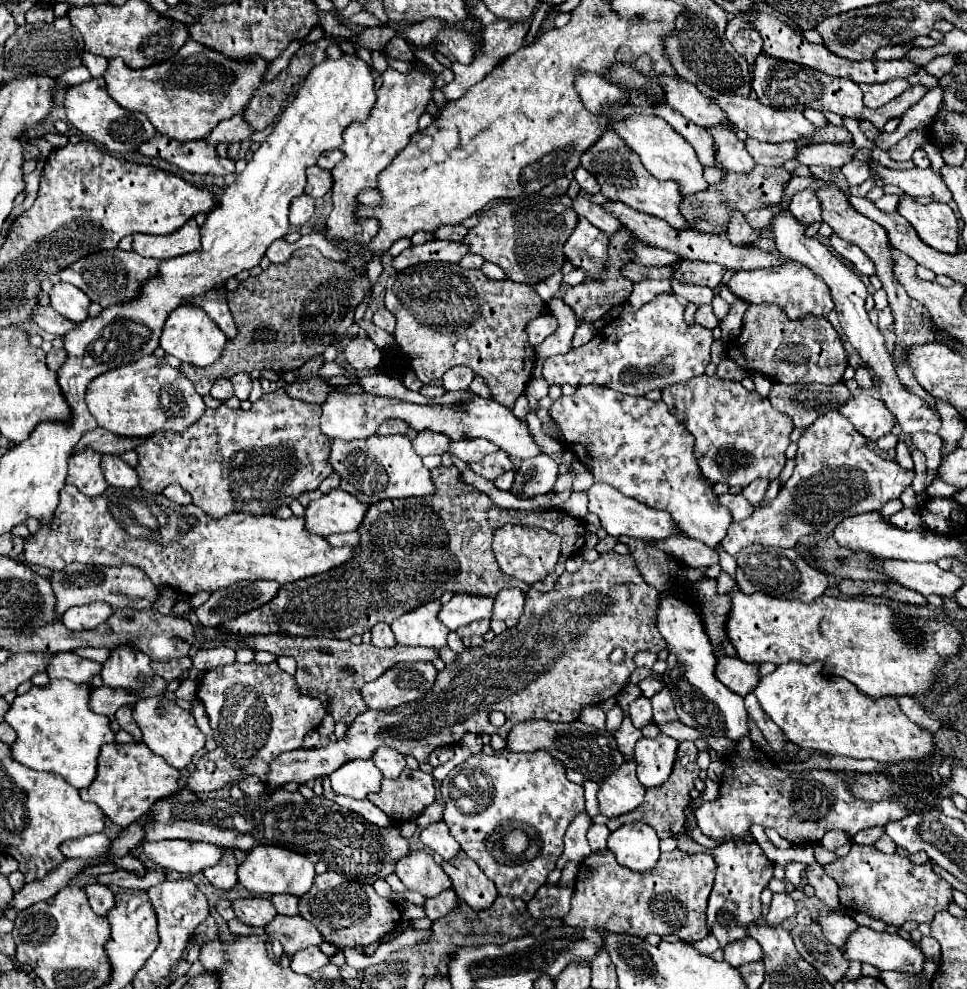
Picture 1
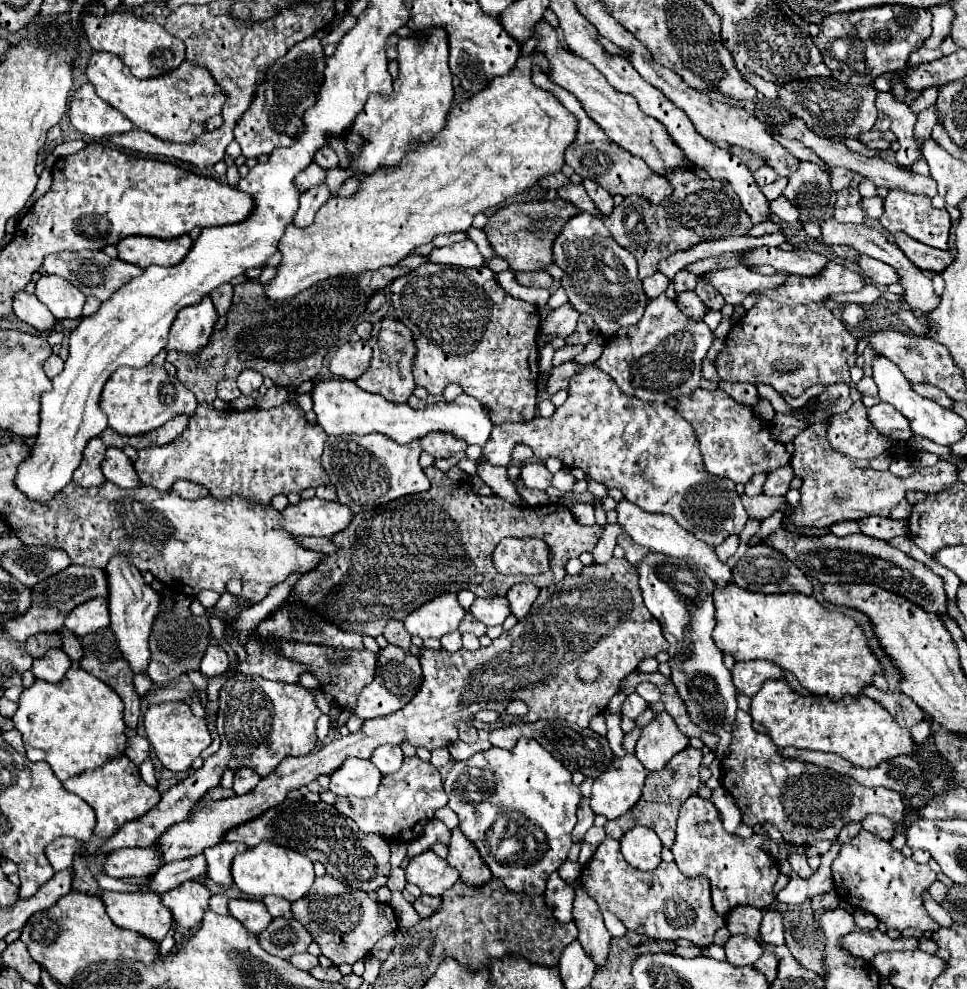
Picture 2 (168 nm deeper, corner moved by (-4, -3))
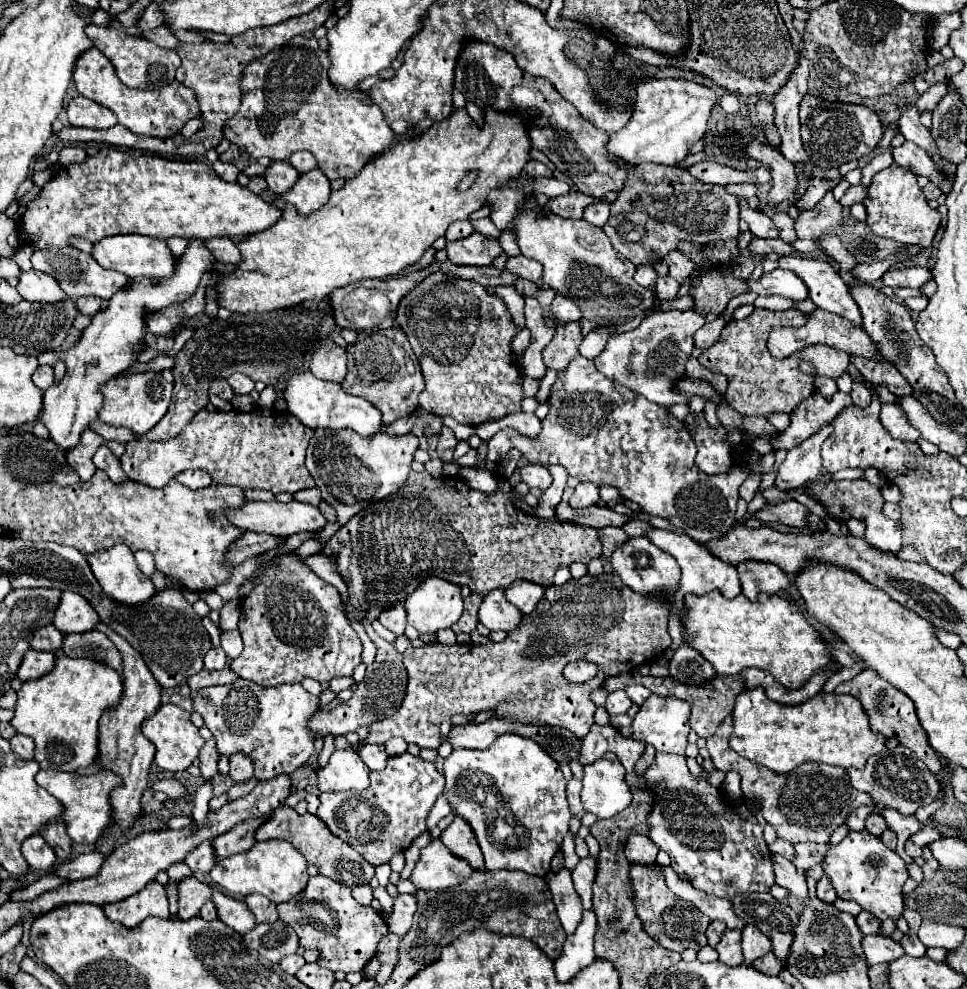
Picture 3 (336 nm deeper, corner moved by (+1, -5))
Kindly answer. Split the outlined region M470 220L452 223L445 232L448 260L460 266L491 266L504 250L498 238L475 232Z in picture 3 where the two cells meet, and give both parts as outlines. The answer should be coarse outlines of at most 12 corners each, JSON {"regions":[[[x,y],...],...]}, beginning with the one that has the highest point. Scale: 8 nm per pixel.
{"regions":[[[469,219],[452,223],[447,242],[468,238],[474,232]],[[472,232],[447,242],[448,260],[491,266],[504,250],[498,238]]]}

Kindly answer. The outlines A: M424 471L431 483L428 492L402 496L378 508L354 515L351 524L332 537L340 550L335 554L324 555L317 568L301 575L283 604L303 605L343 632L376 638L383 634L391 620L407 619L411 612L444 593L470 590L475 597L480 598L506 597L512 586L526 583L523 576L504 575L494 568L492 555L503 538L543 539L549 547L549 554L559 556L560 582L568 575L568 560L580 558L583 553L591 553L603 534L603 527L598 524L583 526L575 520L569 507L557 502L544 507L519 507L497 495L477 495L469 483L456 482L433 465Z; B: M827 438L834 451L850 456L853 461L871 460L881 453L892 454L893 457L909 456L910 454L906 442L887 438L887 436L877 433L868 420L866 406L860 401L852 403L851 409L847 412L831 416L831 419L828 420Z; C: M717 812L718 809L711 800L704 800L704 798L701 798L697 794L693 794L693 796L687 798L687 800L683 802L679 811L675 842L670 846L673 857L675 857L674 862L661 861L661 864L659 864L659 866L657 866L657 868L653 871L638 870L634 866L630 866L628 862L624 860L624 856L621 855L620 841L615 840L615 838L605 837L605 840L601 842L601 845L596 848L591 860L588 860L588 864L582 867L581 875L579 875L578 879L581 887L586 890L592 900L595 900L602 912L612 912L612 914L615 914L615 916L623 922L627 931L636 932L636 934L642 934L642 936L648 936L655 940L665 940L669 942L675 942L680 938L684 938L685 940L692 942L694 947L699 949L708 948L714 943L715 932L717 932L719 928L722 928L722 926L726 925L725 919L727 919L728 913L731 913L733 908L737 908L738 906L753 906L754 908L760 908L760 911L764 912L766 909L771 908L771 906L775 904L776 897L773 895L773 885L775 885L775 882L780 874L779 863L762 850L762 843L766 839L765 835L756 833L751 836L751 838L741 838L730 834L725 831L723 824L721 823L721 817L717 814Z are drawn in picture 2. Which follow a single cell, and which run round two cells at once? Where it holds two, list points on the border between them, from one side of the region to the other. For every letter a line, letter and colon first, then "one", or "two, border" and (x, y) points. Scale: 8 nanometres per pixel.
A: one
B: one
C: two, border (674, 860), (684, 874), (702, 875), (707, 880), (710, 884), (712, 908), (724, 920)

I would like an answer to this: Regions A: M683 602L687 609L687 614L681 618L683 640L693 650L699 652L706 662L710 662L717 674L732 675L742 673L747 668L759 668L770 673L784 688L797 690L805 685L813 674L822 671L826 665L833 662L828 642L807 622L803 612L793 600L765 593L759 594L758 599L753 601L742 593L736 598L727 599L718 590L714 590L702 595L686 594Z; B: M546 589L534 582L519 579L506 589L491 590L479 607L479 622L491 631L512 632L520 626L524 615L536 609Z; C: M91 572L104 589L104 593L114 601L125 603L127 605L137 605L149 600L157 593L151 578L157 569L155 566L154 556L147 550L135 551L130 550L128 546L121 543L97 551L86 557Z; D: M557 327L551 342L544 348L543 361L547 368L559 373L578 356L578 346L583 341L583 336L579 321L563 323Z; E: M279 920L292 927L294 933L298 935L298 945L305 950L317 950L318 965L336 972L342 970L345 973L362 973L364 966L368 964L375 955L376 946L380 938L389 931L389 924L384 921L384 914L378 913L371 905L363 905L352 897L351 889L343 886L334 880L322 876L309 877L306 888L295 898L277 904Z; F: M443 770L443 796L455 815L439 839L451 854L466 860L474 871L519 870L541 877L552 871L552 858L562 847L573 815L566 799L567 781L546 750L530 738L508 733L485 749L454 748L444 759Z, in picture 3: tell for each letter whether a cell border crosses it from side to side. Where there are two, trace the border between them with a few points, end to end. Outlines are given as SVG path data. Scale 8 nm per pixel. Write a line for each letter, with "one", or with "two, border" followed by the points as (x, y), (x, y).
A: one
B: two, border (505, 589), (504, 596), (523, 615)
C: two, border (134, 552), (137, 566), (142, 572), (150, 576)
D: one
E: one
F: two, border (455, 814), (459, 814), (470, 826), (482, 852), (485, 868)

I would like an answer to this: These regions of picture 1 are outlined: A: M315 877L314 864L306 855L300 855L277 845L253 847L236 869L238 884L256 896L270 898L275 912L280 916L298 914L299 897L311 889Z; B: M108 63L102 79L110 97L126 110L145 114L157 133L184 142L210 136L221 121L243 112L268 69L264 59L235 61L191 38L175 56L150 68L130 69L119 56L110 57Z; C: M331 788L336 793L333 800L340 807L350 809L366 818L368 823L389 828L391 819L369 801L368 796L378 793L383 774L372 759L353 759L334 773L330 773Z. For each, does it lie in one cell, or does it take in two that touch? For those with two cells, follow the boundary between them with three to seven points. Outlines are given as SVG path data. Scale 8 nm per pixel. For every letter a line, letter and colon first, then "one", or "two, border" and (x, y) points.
A: two, border (269, 897), (276, 893), (294, 894), (298, 897)
B: one
C: two, border (336, 794), (345, 794), (356, 799), (367, 798)

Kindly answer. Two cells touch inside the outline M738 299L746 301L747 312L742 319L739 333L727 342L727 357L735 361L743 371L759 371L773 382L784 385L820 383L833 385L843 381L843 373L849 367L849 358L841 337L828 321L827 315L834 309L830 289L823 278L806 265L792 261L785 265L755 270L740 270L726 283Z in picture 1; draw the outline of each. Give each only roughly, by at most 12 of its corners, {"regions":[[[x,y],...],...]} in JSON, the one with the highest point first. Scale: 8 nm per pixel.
{"regions":[[[796,261],[736,271],[726,284],[747,304],[789,319],[827,318],[827,283]],[[748,304],[726,356],[784,385],[849,367],[828,319]]]}

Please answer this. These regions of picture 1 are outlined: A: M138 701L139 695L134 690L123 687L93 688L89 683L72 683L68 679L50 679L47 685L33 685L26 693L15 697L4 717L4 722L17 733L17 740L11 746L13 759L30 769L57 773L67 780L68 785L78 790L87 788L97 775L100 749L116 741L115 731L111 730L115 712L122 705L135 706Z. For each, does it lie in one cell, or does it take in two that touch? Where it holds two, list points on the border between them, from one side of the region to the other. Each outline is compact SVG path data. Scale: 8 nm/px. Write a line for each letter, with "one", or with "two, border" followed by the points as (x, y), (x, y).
A: two, border (93, 688), (89, 695), (89, 706), (95, 712), (105, 714), (111, 719)

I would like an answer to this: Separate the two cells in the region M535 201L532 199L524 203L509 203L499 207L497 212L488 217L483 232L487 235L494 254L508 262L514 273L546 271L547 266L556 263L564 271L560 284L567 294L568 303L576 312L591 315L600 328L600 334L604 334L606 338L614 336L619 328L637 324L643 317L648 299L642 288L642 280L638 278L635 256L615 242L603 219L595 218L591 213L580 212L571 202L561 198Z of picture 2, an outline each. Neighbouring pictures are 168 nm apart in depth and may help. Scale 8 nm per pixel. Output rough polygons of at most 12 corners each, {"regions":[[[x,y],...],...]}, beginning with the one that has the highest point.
{"regions":[[[571,202],[509,203],[483,232],[516,272],[546,271]],[[580,212],[553,246],[568,303],[600,334],[643,317],[638,262]]]}

